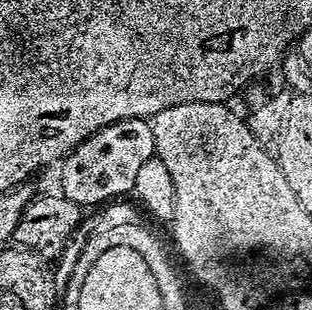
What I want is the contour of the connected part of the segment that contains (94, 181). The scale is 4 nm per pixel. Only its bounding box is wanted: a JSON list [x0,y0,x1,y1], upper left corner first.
[60,118,155,208]

